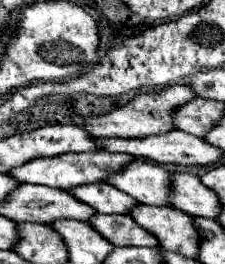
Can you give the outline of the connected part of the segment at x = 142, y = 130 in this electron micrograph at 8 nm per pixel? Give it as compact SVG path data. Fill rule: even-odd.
M174 85L174 87L166 87L160 93L152 93L152 95L138 95L134 97L130 103L126 103L124 107L118 107L114 111L110 111L108 115L100 115L96 119L86 119L88 131L92 131L92 135L96 137L122 137L122 139L144 139L150 135L162 135L168 131L174 131L174 113L178 107L182 107L184 103L196 99L198 95L186 87L186 85Z

